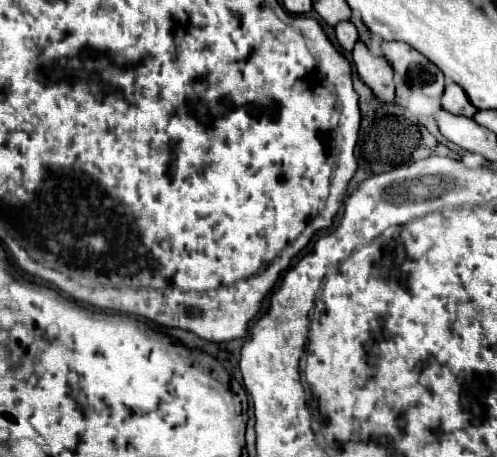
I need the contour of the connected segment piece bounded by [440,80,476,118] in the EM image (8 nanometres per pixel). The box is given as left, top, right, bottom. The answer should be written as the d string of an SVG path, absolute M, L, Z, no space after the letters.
M446 80L446 88L440 98L440 104L450 114L458 114L458 116L466 116L466 118L472 118L476 114L476 108L470 104L466 92L452 80Z

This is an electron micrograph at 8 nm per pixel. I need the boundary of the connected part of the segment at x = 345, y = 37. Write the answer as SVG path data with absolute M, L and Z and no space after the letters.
M340 22L340 26L336 26L334 32L336 32L338 46L344 52L350 52L354 48L354 44L358 42L358 32L356 32L356 28L354 28L352 22Z

